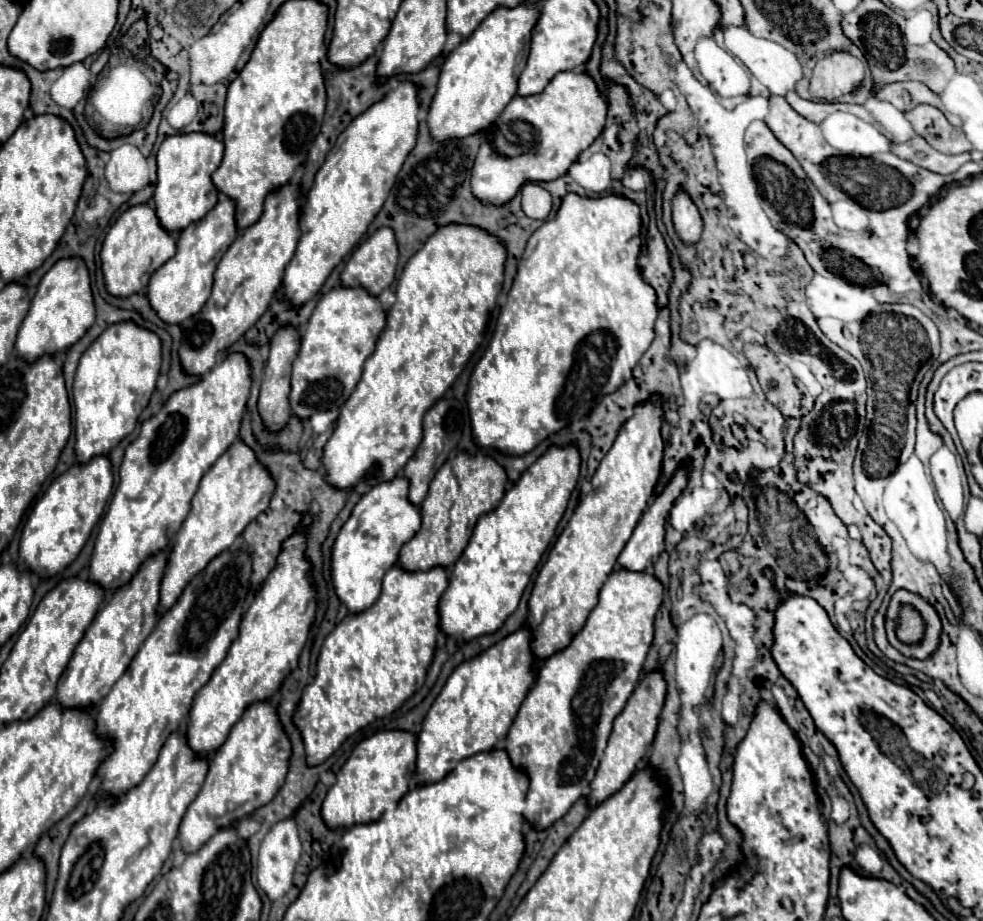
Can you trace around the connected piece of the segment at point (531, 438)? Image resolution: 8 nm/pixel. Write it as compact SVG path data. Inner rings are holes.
M575 192L567 194L563 198L563 204L559 212L555 214L553 220L543 222L541 228L533 232L533 236L527 242L525 254L519 262L517 276L513 280L511 292L507 296L505 306L501 308L501 314L497 318L497 328L495 334L475 366L471 380L469 380L469 392L467 392L467 404L469 404L469 414L471 414L471 428L473 428L473 438L479 446L483 448L497 448L505 454L525 454L533 450L541 440L545 440L549 434L561 430L563 426L583 418L589 410L593 410L605 394L615 392L625 380L631 378L633 366L639 362L641 354L651 346L653 342L653 324L657 320L657 294L655 290L643 280L639 272L639 252L641 252L641 214L639 214L639 204L633 200L621 196L621 194L609 194L603 198L589 198L589 196L579 196Z

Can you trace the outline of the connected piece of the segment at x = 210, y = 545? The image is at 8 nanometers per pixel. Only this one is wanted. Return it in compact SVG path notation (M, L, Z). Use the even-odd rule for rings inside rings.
M237 438L233 446L229 446L229 450L203 476L199 490L193 496L191 512L183 522L179 534L175 536L161 582L161 606L165 610L173 606L187 582L195 574L199 574L211 558L227 550L245 530L245 526L253 518L257 518L257 514L261 514L265 506L269 506L269 498L273 498L275 488L277 484L273 482L273 476L269 474L269 470L265 470L257 454L241 438Z

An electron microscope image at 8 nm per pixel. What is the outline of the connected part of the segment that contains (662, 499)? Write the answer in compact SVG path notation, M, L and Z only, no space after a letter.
M683 462L679 464L679 468L673 472L673 476L669 478L667 486L651 500L651 504L647 506L647 510L643 512L637 528L633 530L629 542L625 544L621 556L619 556L619 566L627 568L627 570L651 570L653 564L657 562L659 554L665 550L665 522L667 522L667 516L671 512L671 506L675 502L675 498L683 492L683 488L687 486L689 482L689 462Z

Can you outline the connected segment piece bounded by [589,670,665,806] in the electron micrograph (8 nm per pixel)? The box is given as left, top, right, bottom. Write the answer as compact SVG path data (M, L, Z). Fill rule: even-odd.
M659 670L645 672L643 678L639 680L637 688L633 690L631 698L627 700L623 712L613 720L613 732L609 736L609 742L607 742L605 754L601 758L601 764L597 768L595 780L591 782L591 790L589 790L591 806L595 806L595 804L603 802L605 798L609 798L611 794L615 794L629 780L629 776L637 770L637 764L641 762L645 748L655 738L655 730L659 724L663 704L665 704L665 676Z

